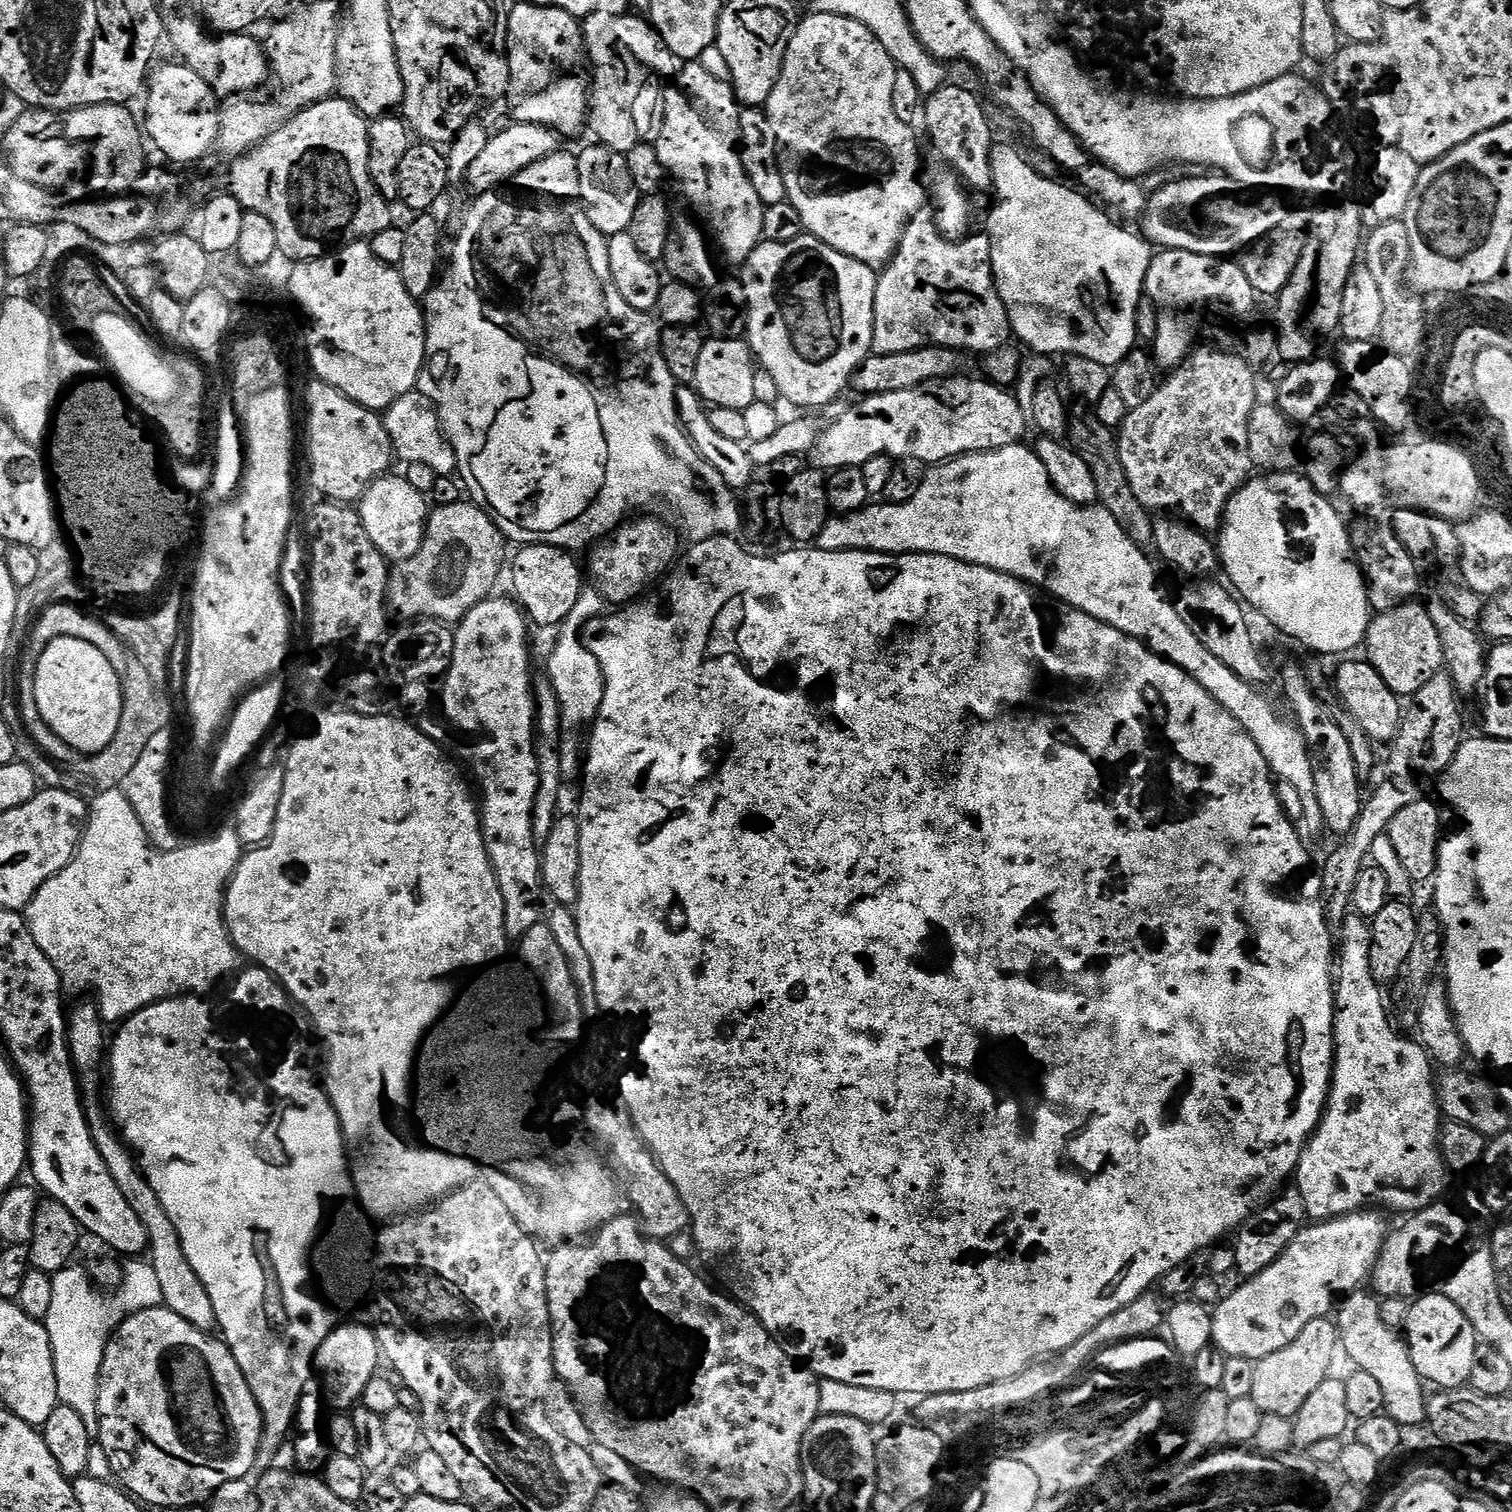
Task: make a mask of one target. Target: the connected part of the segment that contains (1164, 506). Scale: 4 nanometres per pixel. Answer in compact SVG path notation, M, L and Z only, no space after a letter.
M1216 346L1204 347L1208 348L1197 347L1195 350L1187 353L1181 359L1184 361L1165 380L1163 377L1162 383L1154 390L1154 394L1150 394L1150 398L1146 398L1146 402L1142 402L1142 406L1129 411L1128 417L1120 423L1118 435L1116 436L1116 445L1118 446L1120 460L1126 466L1132 466L1132 463L1140 464L1148 455L1152 455L1152 472L1126 471L1126 482L1130 482L1130 490L1134 490L1134 498L1138 498L1138 502L1142 502L1142 506L1148 509L1149 513L1167 514L1169 517L1179 518L1183 523L1191 527L1199 528L1205 534L1212 534L1221 527L1224 510L1228 507L1230 498L1238 489L1243 488L1248 483L1254 472L1254 465L1250 458L1250 414L1257 408L1255 384L1258 376L1248 365L1243 355L1231 356L1228 350L1221 350Z

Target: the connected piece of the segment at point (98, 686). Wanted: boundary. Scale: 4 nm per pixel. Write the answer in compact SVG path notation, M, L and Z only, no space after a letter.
M67 634L51 640L35 659L32 696L43 727L50 729L59 743L61 740L76 754L106 750L106 746L114 742L114 734L118 734L118 722L122 722L124 691L117 665L108 660L98 646Z

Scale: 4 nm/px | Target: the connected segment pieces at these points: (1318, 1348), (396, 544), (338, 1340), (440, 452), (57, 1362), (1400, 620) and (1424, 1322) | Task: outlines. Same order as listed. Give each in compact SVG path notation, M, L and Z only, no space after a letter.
M1331 1319L1315 1320L1290 1342L1266 1358L1255 1361L1253 1390L1251 1398L1258 1410L1266 1415L1280 1415L1295 1418L1302 1410L1302 1402L1314 1394L1314 1389L1329 1379L1332 1368L1332 1355L1338 1352L1337 1325Z
M385 474L369 484L364 497L358 501L358 511L370 542L389 562L409 560L424 541L424 527L428 524L430 500L425 493L410 486L407 475Z
M341 1323L324 1339L316 1351L314 1372L324 1383L323 1395L336 1410L348 1410L361 1403L366 1386L378 1375L376 1368L382 1364L380 1344L376 1341L375 1331L364 1324Z
M419 390L407 392L387 408L382 419L390 434L392 450L397 461L404 460L405 465L430 466L436 477L457 475L456 455L444 436L444 428L440 425L436 404L430 398L426 398L426 394L422 394Z
M132 1258L127 1261L126 1275L119 1281L118 1289L113 1296L107 1296L107 1291L101 1290L94 1283L91 1275L77 1266L63 1268L61 1272L52 1276L54 1286L54 1299L50 1302L50 1314L42 1322L48 1330L52 1357L54 1358L54 1370L58 1378L58 1394L60 1404L74 1410L86 1424L86 1430L92 1434L99 1433L100 1419L98 1418L98 1386L100 1385L100 1367L102 1358L109 1340L115 1334L116 1329L124 1323L128 1316L134 1315L147 1308L158 1308L164 1303L162 1298L162 1286L158 1283L158 1274L154 1274L154 1266L147 1259Z
M1420 602L1373 615L1368 622L1363 647L1368 648L1366 659L1378 674L1382 674L1382 682L1386 682L1386 686L1401 698L1410 698L1422 690L1422 686L1445 667L1438 630L1430 620L1427 607Z
M1432 1290L1424 1295L1428 1296L1417 1295L1411 1301L1402 1325L1402 1336L1408 1345L1414 1370L1422 1381L1437 1384L1437 1389L1463 1388L1468 1384L1474 1366L1474 1350L1478 1343L1474 1326L1470 1318L1466 1318L1466 1314L1462 1314L1462 1310L1441 1292Z

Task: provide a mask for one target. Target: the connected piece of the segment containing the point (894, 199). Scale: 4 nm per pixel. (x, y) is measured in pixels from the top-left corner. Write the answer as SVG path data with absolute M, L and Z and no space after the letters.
M813 11L813 16L808 16L799 21L796 26L796 32L792 35L792 41L790 42L790 46L786 50L786 54L784 55L784 65L782 66L782 70L780 71L780 77L778 78L778 82L774 86L774 94L770 94L770 98L768 99L768 103L766 105L766 111L768 117L770 118L770 126L774 126L774 134L776 135L776 147L780 149L780 172L784 176L784 185L786 186L786 194L788 195L787 203L791 204L792 208L796 212L796 215L803 227L806 229L807 235L808 232L813 236L816 240L821 240L822 243L825 244L828 248L833 248L836 252L841 252L844 257L849 261L852 260L861 260L864 264L880 264L883 265L885 262L891 261L899 243L900 236L904 233L905 226L908 225L908 221L913 219L917 215L916 212L920 208L920 203L925 203L926 200L926 192L922 187L922 184L919 184L920 180L920 152L916 149L916 140L912 135L914 135L913 129L907 128L906 126L902 126L902 122L898 122L898 114L894 114L894 64L892 60L889 59L887 53L883 51L879 42L872 36L872 34L868 31L868 29L858 22L851 20L850 18L835 16L830 13L822 13L819 11Z

